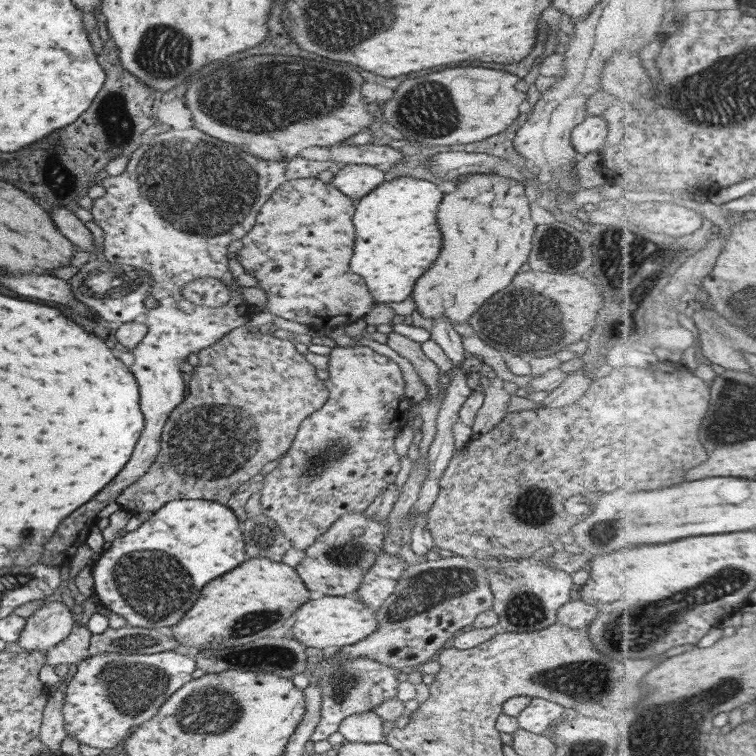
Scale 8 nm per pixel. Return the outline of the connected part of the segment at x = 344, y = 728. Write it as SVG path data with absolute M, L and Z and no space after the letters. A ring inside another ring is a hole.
M373 710L350 714L341 720L337 732L343 736L344 741L379 743L382 740L382 718Z

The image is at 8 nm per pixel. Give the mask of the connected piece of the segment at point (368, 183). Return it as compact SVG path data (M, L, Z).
M348 164L332 176L332 185L345 197L357 202L383 182L383 167Z

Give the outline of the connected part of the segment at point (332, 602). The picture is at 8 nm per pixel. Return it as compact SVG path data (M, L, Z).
M323 596L321 598L307 599L293 612L291 624L292 639L309 648L331 651L339 647L356 644L373 634L377 628L375 621L376 611L371 611L360 600L353 596Z

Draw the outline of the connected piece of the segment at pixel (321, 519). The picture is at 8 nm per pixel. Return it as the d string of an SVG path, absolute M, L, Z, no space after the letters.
M345 345L337 346L330 350L327 355L326 369L327 379L322 380L324 387L327 389L328 397L324 402L323 406L319 410L315 410L315 413L311 413L309 416L303 418L298 426L297 432L294 434L293 440L289 443L289 450L283 454L283 458L279 458L279 466L273 468L272 471L265 473L261 478L261 488L258 490L260 513L263 514L269 521L272 522L273 526L276 526L280 533L287 539L290 540L290 546L297 550L305 550L313 541L323 534L329 525L332 525L342 514L355 510L356 512L363 512L372 500L386 487L393 484L397 472L399 472L399 456L395 454L393 449L393 439L395 434L402 426L395 426L393 422L397 420L399 412L407 410L407 400L404 393L404 380L398 364L395 364L389 358L374 352L369 347L363 345L355 345L355 347L345 347Z

